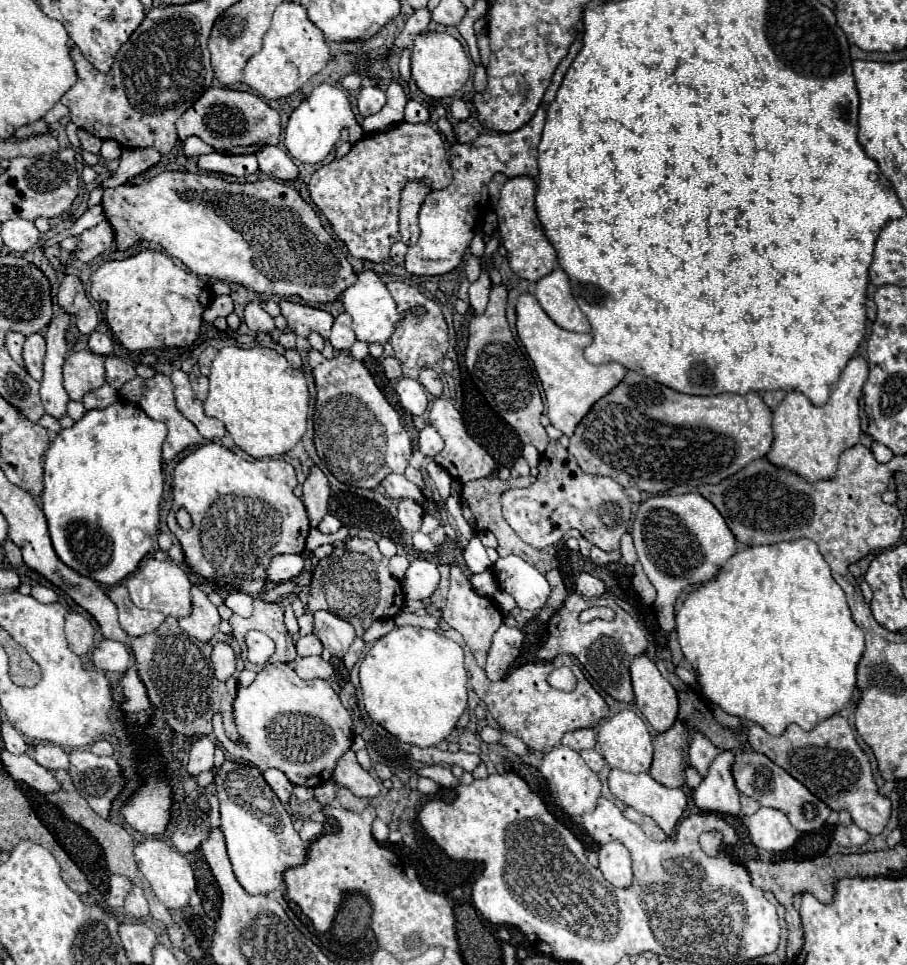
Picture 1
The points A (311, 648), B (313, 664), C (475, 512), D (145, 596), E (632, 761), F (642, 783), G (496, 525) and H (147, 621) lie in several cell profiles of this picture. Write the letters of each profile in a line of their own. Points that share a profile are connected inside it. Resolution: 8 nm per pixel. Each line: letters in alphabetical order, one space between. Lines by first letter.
A
B
C G
D
E
F
H

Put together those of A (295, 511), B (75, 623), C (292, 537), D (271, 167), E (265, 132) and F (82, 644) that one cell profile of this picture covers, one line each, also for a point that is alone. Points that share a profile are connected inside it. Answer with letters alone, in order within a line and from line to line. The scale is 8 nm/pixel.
A C
B F
D
E

